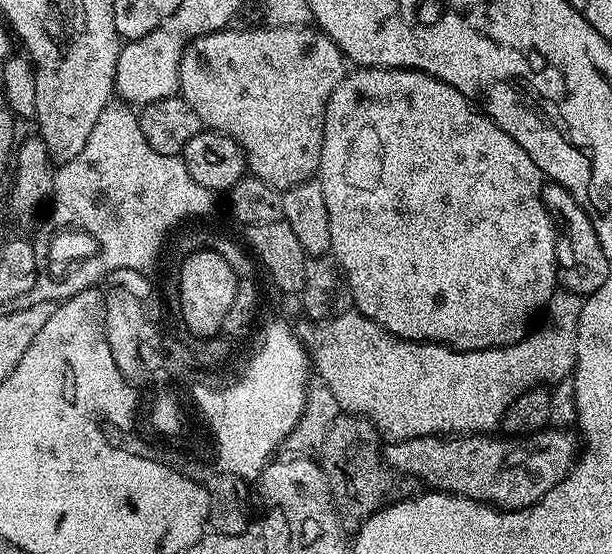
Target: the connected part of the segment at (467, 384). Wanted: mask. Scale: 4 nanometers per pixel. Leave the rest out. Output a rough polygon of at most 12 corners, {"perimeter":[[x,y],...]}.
{"perimeter":[[556,290],[508,347],[452,351],[349,309],[297,334],[388,440],[491,433],[575,369]]}

